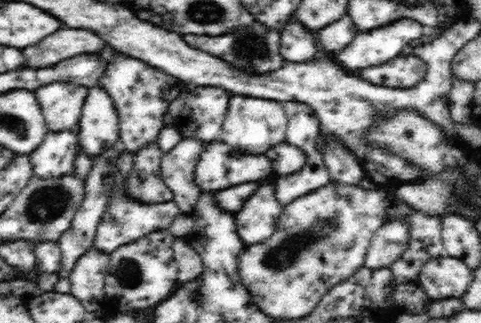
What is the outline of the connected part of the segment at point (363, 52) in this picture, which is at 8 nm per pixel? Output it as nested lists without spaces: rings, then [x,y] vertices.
[[[394,22],[372,32],[358,34],[346,50],[338,54],[338,62],[349,72],[386,65],[402,55],[412,40],[424,37],[426,27],[419,22]]]

